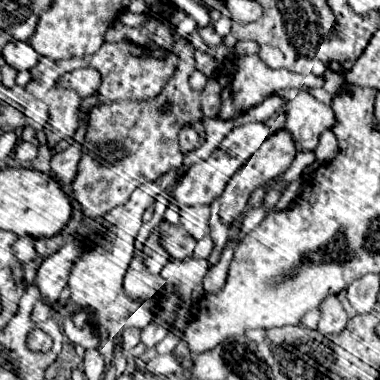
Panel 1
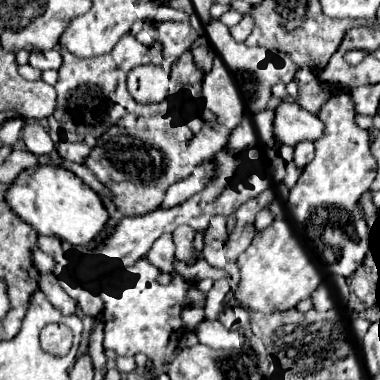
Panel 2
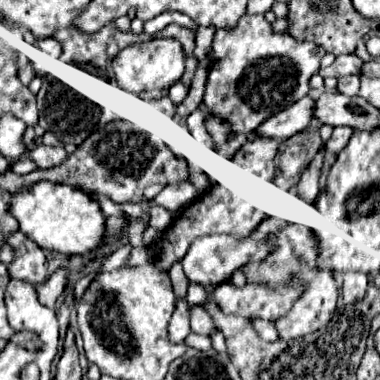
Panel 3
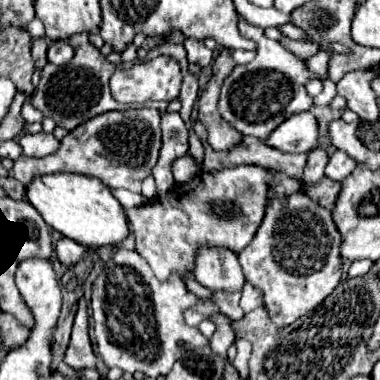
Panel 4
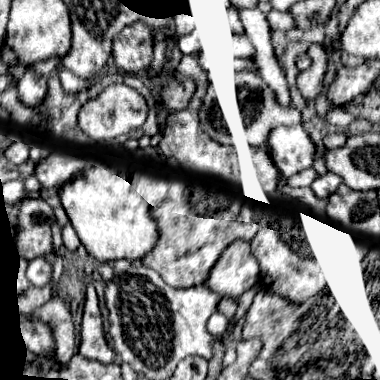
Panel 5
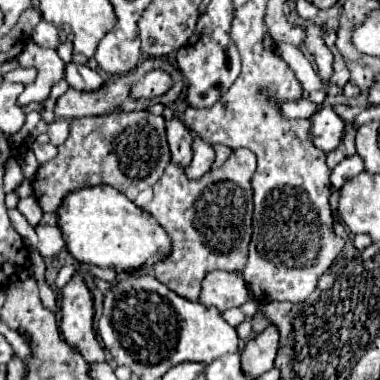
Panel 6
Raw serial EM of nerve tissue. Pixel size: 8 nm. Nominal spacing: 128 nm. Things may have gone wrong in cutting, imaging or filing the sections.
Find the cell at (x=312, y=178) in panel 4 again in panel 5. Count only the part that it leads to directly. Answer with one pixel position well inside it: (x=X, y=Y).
(x=306, y=178)

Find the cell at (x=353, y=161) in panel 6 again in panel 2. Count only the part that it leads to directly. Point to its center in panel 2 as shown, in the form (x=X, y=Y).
(x=305, y=152)

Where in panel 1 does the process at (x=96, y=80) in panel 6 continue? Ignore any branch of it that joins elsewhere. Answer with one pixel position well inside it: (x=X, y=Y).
(x=21, y=56)

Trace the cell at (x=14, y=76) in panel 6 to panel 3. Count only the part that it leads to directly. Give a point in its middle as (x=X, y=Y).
(x=73, y=102)

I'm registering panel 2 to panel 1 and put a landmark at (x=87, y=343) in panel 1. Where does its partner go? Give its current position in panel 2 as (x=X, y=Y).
(x=105, y=336)

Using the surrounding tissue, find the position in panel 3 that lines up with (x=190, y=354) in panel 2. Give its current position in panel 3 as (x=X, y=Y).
(x=171, y=365)

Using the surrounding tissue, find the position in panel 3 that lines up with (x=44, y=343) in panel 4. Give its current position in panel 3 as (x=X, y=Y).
(x=34, y=354)

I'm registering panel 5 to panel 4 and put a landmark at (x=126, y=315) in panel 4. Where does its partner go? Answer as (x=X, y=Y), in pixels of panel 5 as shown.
(x=134, y=317)

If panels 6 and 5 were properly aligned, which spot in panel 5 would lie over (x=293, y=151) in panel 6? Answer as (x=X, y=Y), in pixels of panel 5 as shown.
(x=273, y=171)

